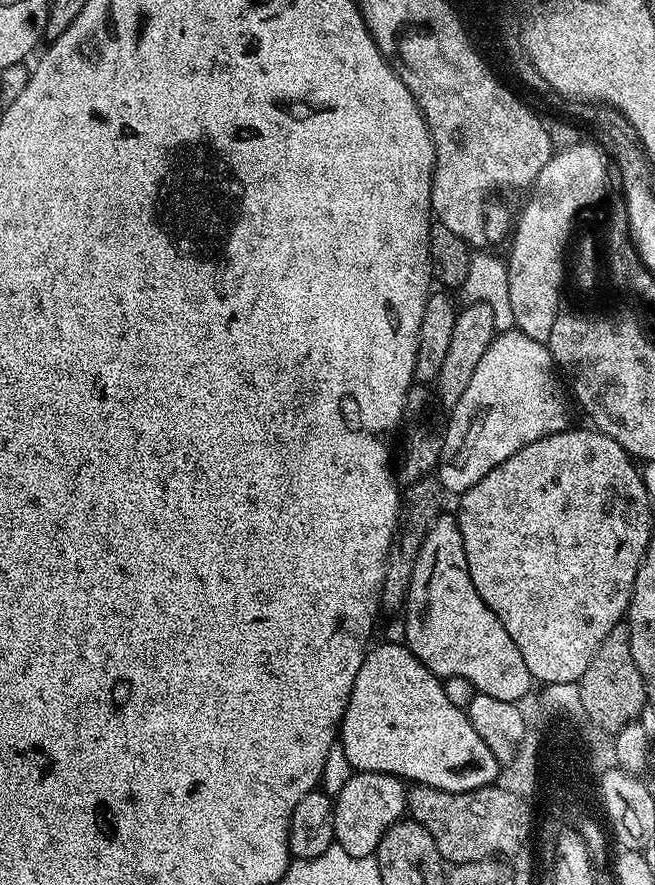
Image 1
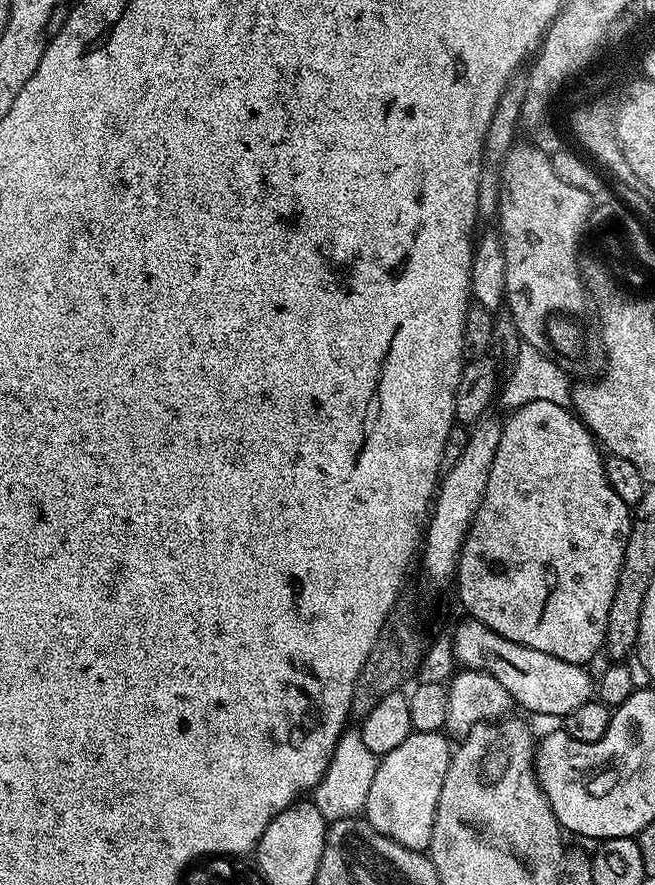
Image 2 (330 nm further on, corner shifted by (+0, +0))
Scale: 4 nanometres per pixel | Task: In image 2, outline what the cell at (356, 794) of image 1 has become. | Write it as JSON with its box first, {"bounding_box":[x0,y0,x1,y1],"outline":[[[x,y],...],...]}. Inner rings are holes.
{"bounding_box":[363,732,454,852],"outline":[[[411,732],[394,750],[379,757],[363,811],[378,834],[386,834],[386,838],[415,852],[427,850],[434,830],[438,794],[442,794],[442,782],[446,782],[446,770],[454,751],[448,743],[449,737],[444,732]]]}

